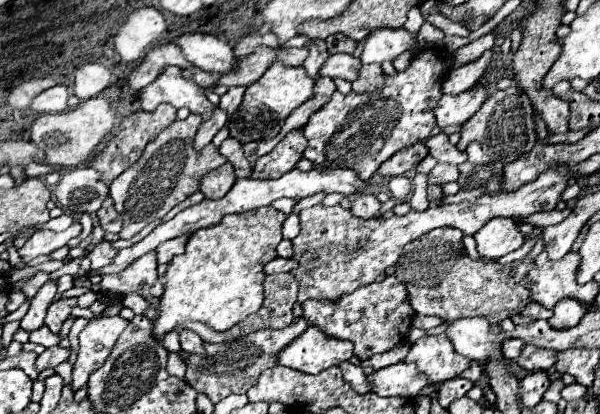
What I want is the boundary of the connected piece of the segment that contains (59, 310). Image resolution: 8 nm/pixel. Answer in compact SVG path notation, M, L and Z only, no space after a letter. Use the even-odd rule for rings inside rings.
M59 299L59 301L53 301L49 311L47 311L47 317L45 317L45 325L53 331L53 333L59 333L61 331L61 325L63 321L71 315L71 309L77 305L77 299Z

